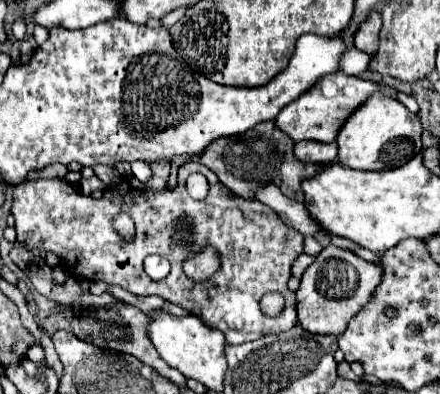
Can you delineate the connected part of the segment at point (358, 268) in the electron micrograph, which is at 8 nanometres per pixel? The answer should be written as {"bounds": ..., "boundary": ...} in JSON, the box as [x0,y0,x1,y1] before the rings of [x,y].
{"bounds":[296,245,380,335],"boundary":[[[334,245],[324,247],[300,279],[300,287],[296,291],[298,323],[306,331],[316,335],[342,335],[348,321],[372,297],[380,279],[380,265],[362,261],[356,253],[350,253],[348,249],[338,249]]]}

